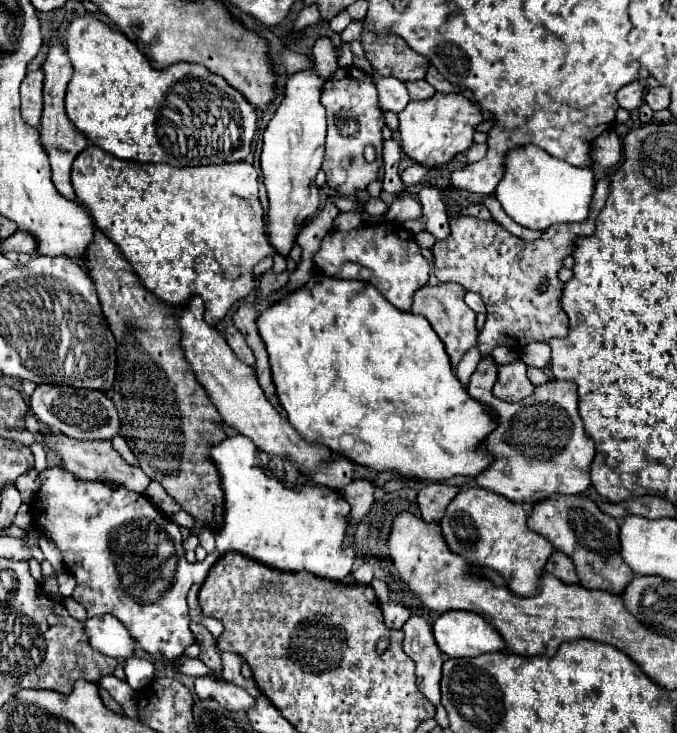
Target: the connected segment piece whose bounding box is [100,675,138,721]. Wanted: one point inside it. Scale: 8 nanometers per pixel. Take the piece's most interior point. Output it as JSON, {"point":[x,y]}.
{"point":[120,690]}

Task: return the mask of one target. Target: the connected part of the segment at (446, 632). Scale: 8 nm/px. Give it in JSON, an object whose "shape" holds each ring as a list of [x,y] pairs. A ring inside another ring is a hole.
{"shape":[[[446,611],[436,619],[432,631],[440,651],[448,657],[476,657],[504,649],[496,629],[472,611]]]}

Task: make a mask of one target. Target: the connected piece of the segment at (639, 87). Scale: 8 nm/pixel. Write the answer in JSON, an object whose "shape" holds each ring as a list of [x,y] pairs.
{"shape":[[[640,81],[628,83],[628,85],[624,85],[624,87],[616,93],[618,105],[624,107],[624,109],[630,109],[630,111],[636,109],[636,107],[640,107],[642,99],[644,99],[644,85],[642,85]]]}

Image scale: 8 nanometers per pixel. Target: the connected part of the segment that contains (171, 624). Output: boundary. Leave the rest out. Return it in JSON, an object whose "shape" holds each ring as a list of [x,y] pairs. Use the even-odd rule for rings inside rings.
{"shape":[[[48,467],[40,471],[38,481],[40,489],[32,505],[36,527],[60,549],[66,571],[76,577],[76,589],[72,593],[72,599],[84,605],[88,617],[110,613],[118,617],[120,623],[136,639],[136,643],[148,653],[152,653],[156,659],[174,663],[186,675],[214,675],[214,671],[206,667],[200,659],[184,655],[184,649],[194,643],[194,635],[188,627],[190,617],[186,595],[194,583],[204,583],[210,567],[220,557],[220,553],[214,551],[204,561],[188,563],[186,551],[182,547],[180,527],[174,521],[166,519],[150,503],[150,499],[140,493],[128,491],[124,487],[112,489],[102,481],[82,481],[58,467]],[[170,559],[174,559],[176,565],[164,567],[164,563]]]}

